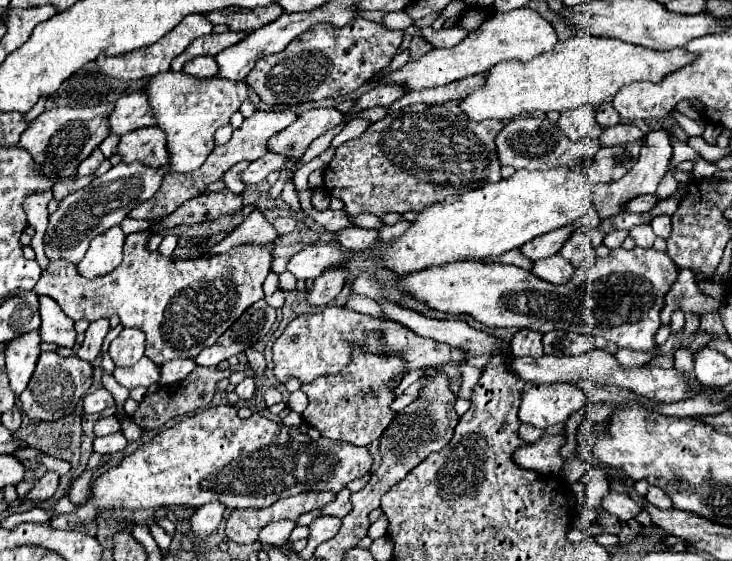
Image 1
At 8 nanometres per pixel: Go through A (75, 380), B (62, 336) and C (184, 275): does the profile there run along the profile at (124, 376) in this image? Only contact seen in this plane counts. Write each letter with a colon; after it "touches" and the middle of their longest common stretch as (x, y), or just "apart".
A: apart
B: apart
C: touches (151, 360)

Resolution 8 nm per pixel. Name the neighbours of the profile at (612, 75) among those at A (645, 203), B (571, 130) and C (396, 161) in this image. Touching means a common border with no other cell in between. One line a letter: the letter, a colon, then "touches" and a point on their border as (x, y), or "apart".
A: apart
B: touches (578, 106)
C: touches (477, 120)

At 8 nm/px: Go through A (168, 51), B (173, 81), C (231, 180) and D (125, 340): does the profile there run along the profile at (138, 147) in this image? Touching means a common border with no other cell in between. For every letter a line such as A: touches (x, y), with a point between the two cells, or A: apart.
A: apart
B: touches (166, 139)
C: apart
D: apart

